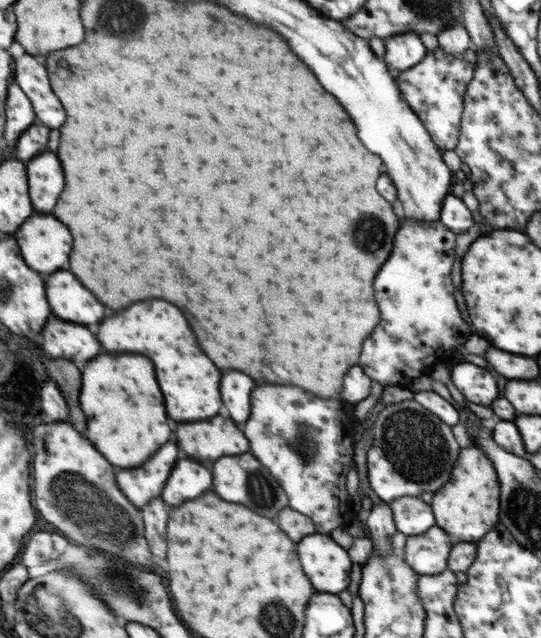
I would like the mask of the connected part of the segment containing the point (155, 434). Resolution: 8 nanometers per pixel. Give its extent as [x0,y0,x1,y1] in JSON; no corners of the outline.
[79,355,171,467]

